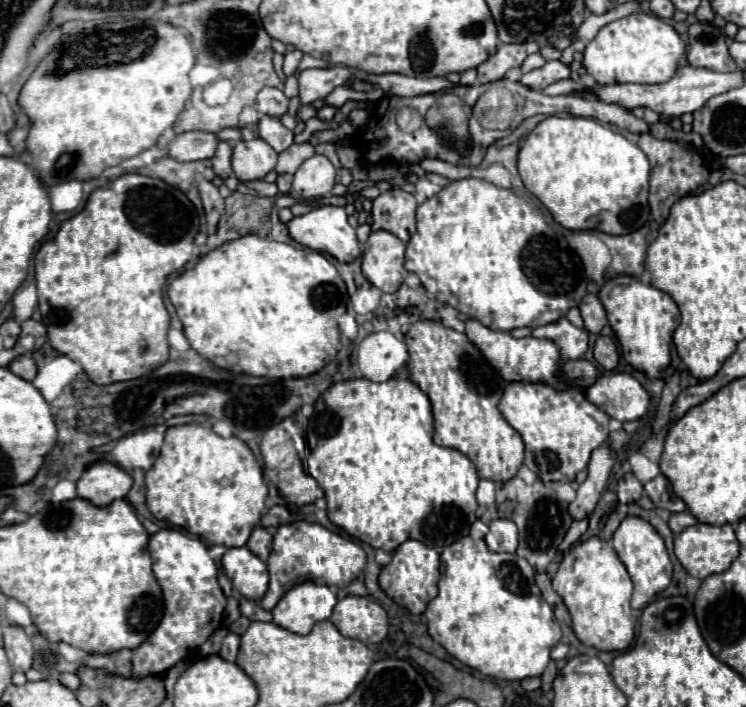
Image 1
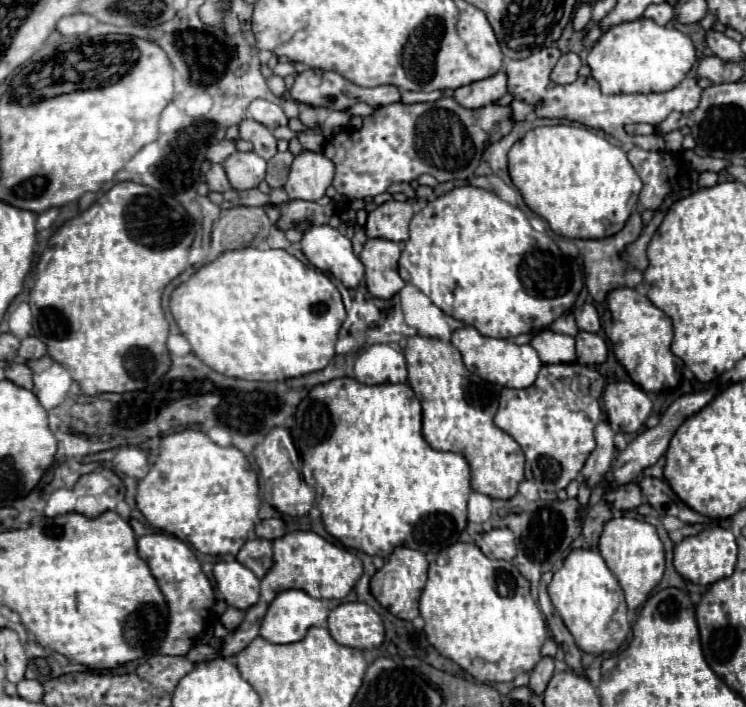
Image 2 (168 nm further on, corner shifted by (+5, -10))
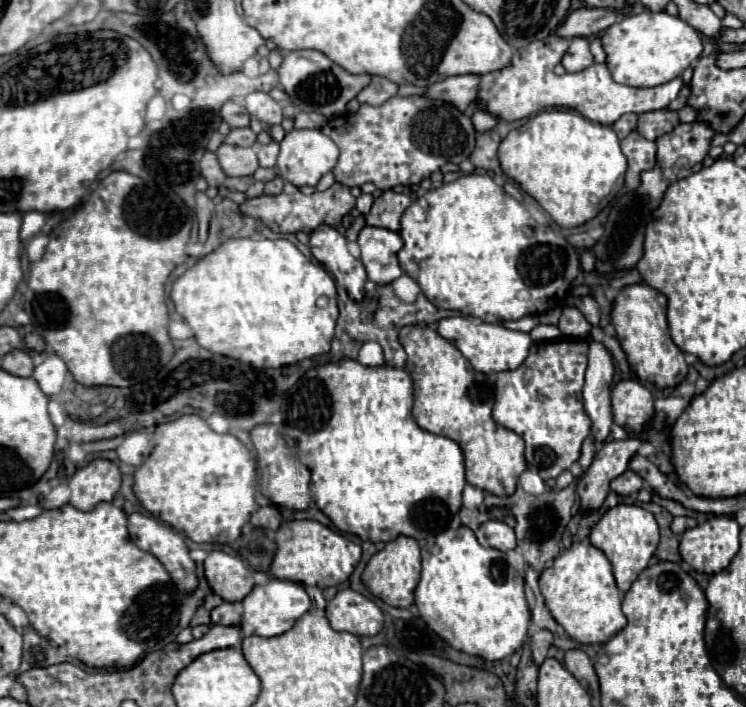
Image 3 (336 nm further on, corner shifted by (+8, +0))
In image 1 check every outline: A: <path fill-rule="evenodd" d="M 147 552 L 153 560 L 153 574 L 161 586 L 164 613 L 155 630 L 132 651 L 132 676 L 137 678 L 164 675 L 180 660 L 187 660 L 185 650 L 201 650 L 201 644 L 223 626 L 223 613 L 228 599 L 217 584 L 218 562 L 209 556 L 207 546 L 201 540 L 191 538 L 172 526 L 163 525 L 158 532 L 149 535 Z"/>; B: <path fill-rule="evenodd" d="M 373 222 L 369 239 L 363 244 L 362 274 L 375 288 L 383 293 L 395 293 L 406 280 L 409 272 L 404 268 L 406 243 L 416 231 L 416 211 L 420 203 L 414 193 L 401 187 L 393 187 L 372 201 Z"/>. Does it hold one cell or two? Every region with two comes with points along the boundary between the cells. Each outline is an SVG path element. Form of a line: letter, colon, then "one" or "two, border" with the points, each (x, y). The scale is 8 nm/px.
A: one
B: two, border (372, 231), (377, 229), (390, 231), (405, 243)

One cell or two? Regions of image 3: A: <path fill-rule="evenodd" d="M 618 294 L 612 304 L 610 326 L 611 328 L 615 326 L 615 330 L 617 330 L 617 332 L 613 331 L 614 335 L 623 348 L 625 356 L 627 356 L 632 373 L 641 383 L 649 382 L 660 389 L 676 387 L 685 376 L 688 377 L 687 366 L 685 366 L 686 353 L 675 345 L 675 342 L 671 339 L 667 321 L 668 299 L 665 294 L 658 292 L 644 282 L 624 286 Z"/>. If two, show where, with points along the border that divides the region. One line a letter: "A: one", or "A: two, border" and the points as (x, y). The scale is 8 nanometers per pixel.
A: one

